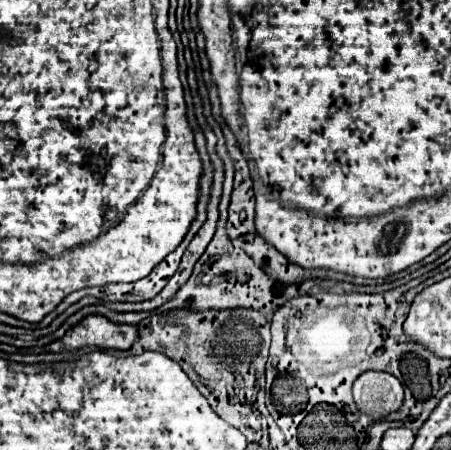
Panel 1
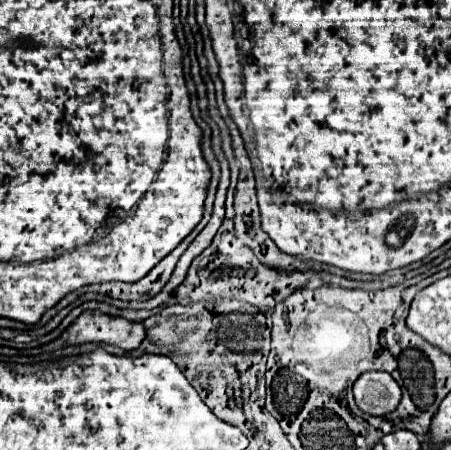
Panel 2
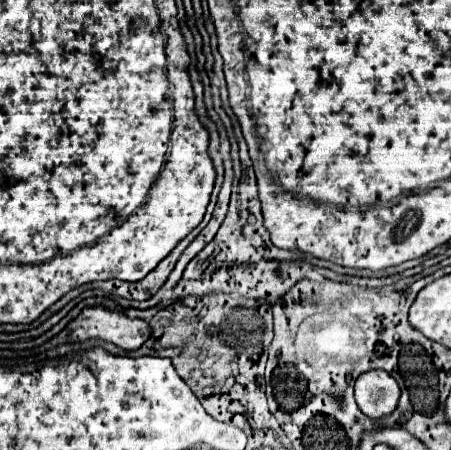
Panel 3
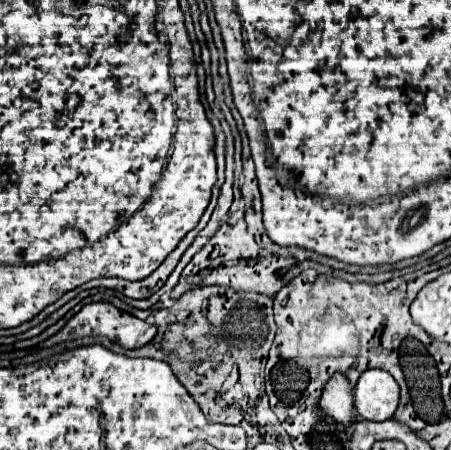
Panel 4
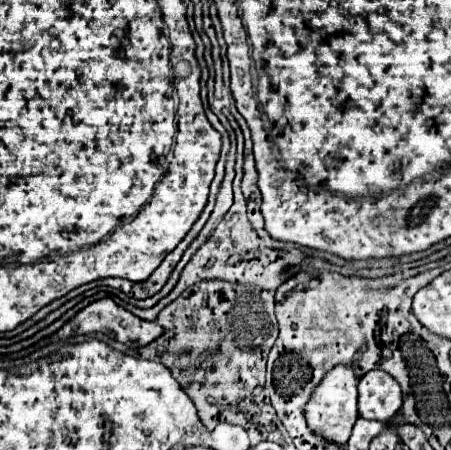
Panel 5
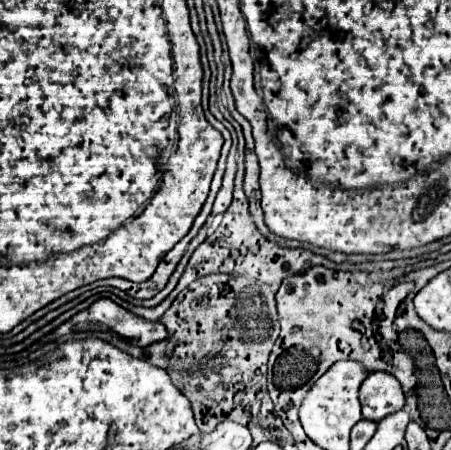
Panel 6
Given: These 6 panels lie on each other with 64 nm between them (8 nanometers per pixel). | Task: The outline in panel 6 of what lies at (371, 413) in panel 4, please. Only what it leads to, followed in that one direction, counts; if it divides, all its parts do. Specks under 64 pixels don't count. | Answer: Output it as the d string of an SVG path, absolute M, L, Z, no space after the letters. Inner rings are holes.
M370 372L360 386L362 416L380 422L388 414L402 410L404 392L400 382L388 372Z

